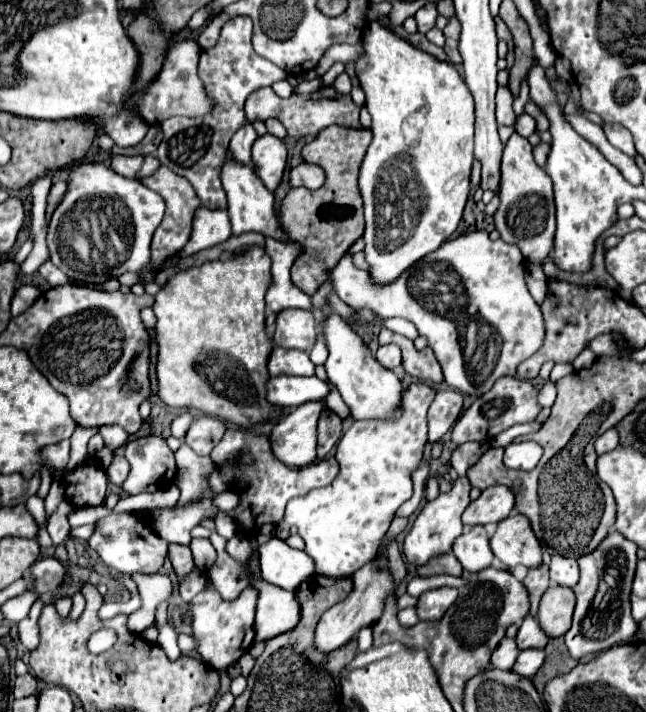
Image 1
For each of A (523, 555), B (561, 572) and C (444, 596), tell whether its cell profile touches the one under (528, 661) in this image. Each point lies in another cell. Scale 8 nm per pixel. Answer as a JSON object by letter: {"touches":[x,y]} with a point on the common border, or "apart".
{"A":"apart","B":"apart","C":"apart"}

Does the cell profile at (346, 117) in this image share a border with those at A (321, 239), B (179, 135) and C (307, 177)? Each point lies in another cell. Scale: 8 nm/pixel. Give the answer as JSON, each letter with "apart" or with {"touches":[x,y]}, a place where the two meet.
{"A":{"touches":[337,125]},"B":{"touches":[247,98]},"C":"apart"}

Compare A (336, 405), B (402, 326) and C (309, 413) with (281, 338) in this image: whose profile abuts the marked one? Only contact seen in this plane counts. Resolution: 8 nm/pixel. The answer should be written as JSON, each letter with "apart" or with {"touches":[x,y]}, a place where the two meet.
{"A":"apart","B":"apart","C":"apart"}

